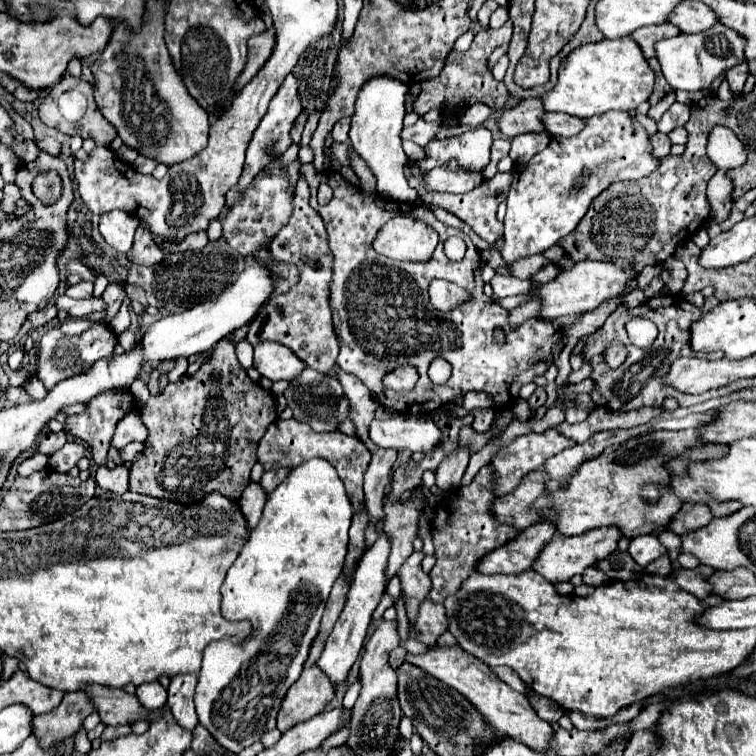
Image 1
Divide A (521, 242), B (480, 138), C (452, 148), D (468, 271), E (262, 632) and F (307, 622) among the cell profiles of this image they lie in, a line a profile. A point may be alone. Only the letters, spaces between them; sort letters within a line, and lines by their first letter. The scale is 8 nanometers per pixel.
A
B C
D
E F

